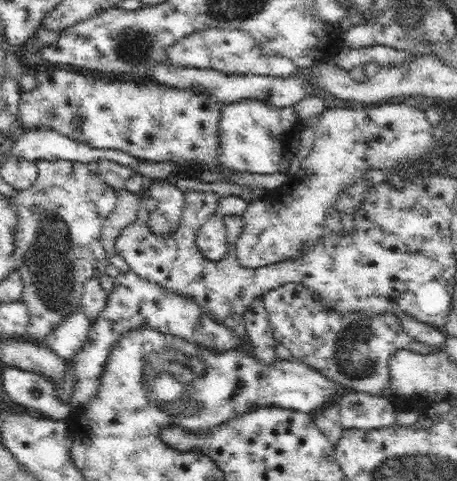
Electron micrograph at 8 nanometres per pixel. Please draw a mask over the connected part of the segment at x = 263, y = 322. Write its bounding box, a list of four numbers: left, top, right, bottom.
[244,298,278,364]

